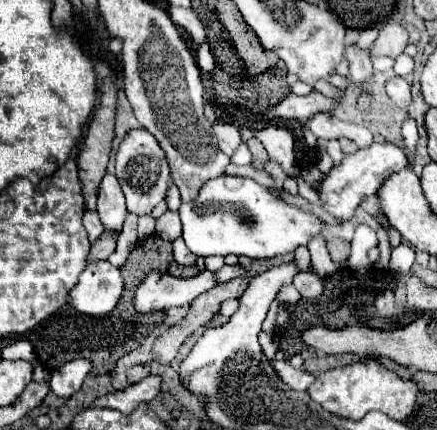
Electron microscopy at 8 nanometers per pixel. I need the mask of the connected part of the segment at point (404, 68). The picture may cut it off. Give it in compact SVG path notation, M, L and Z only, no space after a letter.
M401 54L401 56L395 60L393 70L395 70L397 76L409 76L409 74L413 72L413 58L409 58L407 54Z

